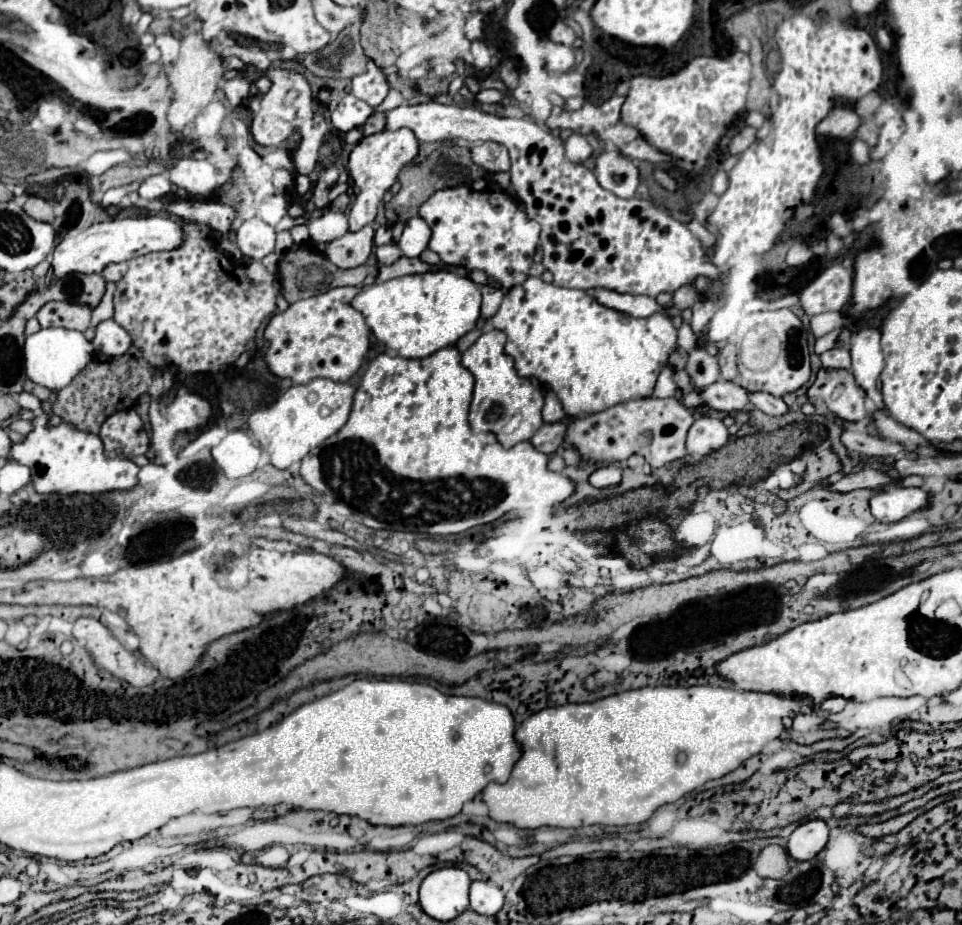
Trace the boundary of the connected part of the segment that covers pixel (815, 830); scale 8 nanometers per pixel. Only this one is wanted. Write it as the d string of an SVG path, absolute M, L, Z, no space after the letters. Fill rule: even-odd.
M808 820L790 834L786 850L796 860L812 860L826 846L828 834L830 828L824 820Z

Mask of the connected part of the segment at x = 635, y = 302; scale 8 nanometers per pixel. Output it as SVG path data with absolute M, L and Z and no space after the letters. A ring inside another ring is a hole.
M590 288L586 290L592 298L598 300L598 304L612 308L616 312L634 316L634 318L650 318L652 314L660 312L668 316L668 306L662 306L652 296L640 296L640 294L620 294L606 288Z

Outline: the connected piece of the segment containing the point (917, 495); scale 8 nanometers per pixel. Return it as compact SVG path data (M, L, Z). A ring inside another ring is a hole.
M890 488L872 494L870 512L882 524L894 524L902 518L930 508L930 492L924 488Z

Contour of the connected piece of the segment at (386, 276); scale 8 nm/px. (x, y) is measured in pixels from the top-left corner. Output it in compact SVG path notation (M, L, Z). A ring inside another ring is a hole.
M402 256L398 262L390 266L380 266L380 280L392 280L398 276L410 276L410 274L426 274L426 272L436 272L440 266L432 266L422 262L420 258L406 258Z

